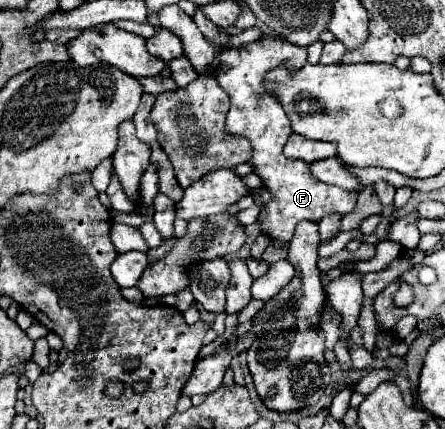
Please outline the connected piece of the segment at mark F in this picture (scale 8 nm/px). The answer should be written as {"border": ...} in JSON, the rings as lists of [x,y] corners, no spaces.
{"border":[[[257,40],[251,44],[245,44],[241,48],[223,50],[221,52],[221,64],[217,68],[217,82],[231,98],[231,108],[227,112],[225,130],[229,134],[243,136],[251,142],[251,160],[255,174],[263,180],[263,186],[269,190],[269,202],[261,206],[261,214],[257,218],[261,232],[267,234],[273,240],[289,242],[295,234],[295,226],[303,220],[319,222],[323,216],[329,214],[349,214],[357,206],[357,192],[349,192],[337,186],[329,186],[325,182],[319,182],[313,174],[307,162],[303,160],[291,160],[285,158],[283,146],[287,138],[293,134],[287,114],[283,112],[281,104],[263,92],[263,74],[281,62],[287,62],[293,68],[307,64],[307,48],[299,48],[285,40]]]}

